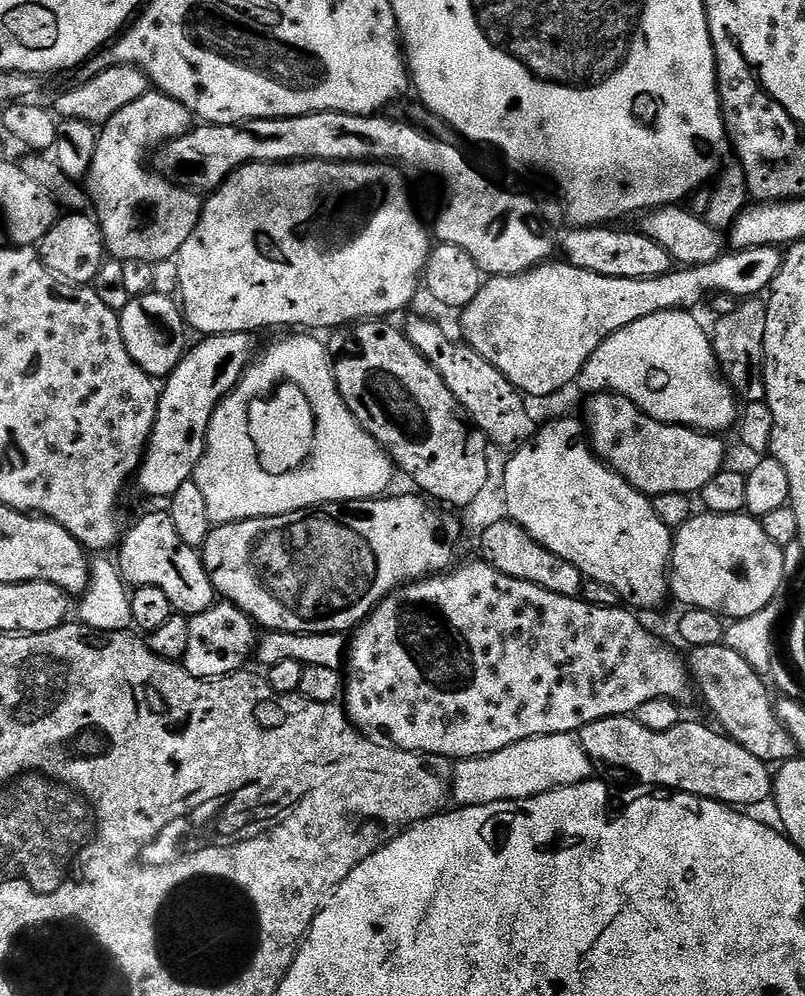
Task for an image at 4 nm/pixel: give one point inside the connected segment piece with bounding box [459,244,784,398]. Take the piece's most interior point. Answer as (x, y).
(539, 327)

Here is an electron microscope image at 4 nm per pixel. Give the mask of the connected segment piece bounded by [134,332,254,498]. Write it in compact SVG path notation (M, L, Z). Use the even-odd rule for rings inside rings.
M246 332L203 337L199 341L201 344L193 348L191 345L185 351L180 364L163 381L154 430L140 461L140 471L134 477L134 484L146 495L171 498L182 482L195 477L200 459L204 457L212 415L253 363L252 340L253 337Z

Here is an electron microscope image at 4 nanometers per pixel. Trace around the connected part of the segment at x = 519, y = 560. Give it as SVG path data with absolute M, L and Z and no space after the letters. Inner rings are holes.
M501 518L496 520L480 536L480 548L484 563L494 566L502 574L510 578L518 578L522 582L530 582L534 586L542 586L554 594L563 596L581 595L585 577L570 562L558 558L550 550L546 550L527 532L517 526L513 520Z

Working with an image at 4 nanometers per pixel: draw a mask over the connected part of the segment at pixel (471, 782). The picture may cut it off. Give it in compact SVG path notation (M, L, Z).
M575 735L535 736L514 746L506 746L506 750L498 750L489 756L455 761L452 766L452 800L462 808L503 800L525 800L531 796L540 796L543 792L553 792L555 788L567 788L569 784L582 784L593 772L592 760L586 754L586 750L582 750Z

